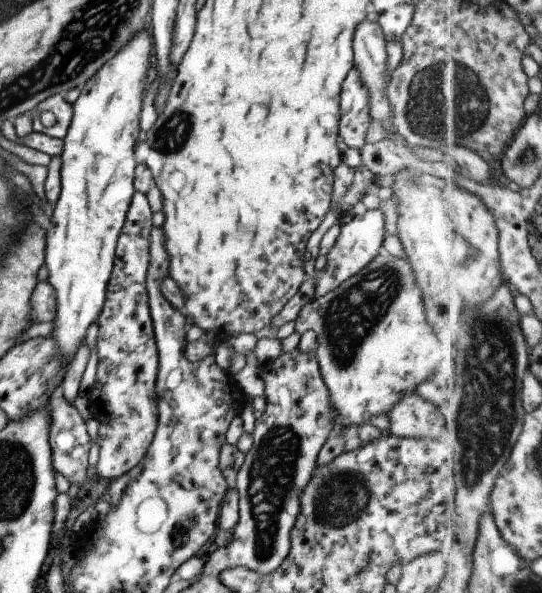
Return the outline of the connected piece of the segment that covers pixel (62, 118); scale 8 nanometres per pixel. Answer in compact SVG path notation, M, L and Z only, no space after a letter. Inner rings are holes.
M54 94L40 102L37 107L38 112L32 117L33 131L45 133L50 137L64 139L71 124L73 115L73 105L64 100L62 94ZM48 110L55 117L55 123L51 127L46 127L40 120L40 111Z

